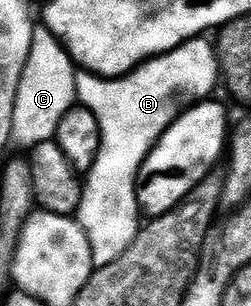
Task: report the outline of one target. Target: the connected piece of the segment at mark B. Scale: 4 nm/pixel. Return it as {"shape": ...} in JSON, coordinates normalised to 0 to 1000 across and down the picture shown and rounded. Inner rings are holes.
{"shape":[[[817,124],[753,131],[645,183],[614,183],[498,248],[422,255],[311,232],[319,350],[378,373],[402,428],[402,487],[367,556],[335,578],[323,667],[299,696],[307,729],[363,791],[375,879],[462,863],[558,761],[570,696],[546,676],[546,575],[578,520],[705,389],[705,340],[765,346],[829,330],[861,288],[873,288],[865,160]]]}

